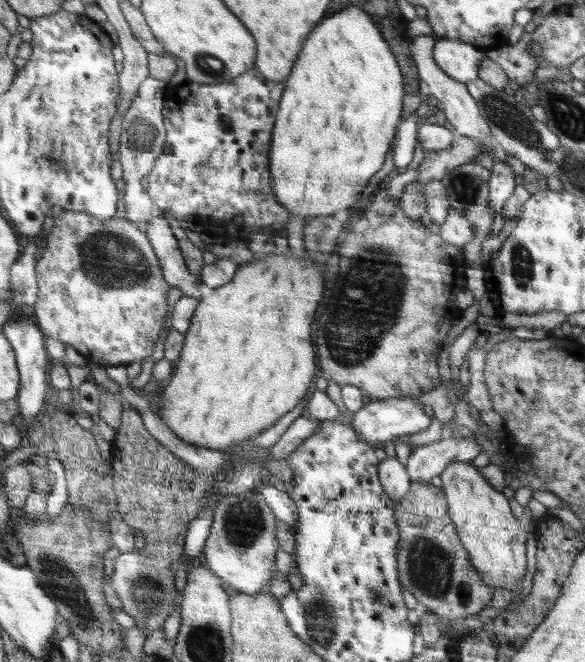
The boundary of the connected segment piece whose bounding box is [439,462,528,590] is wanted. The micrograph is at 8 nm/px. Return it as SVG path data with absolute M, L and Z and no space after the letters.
M452 462L439 474L446 493L447 508L470 562L484 585L506 590L516 589L526 574L526 530L510 512L508 500L500 494L480 469L472 464Z

